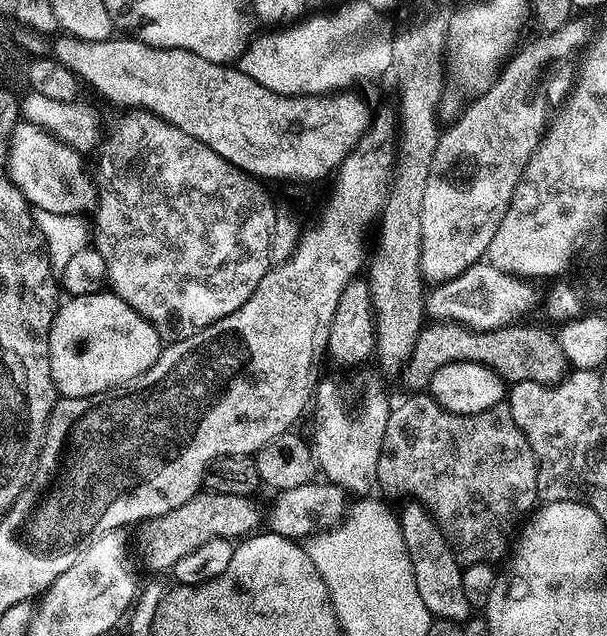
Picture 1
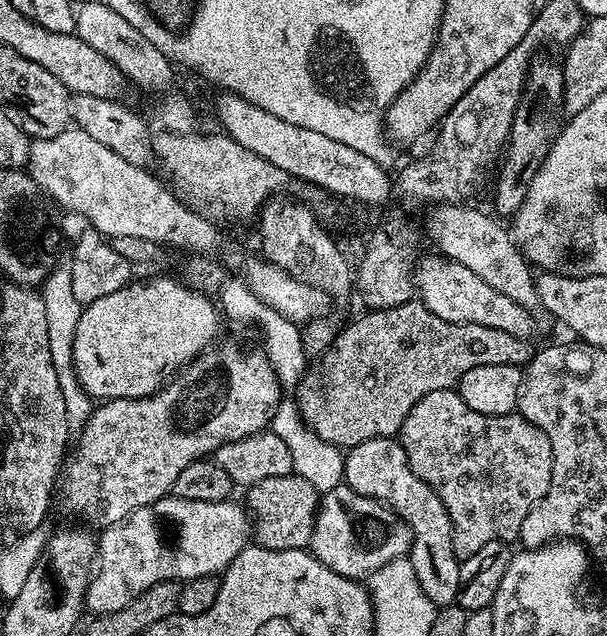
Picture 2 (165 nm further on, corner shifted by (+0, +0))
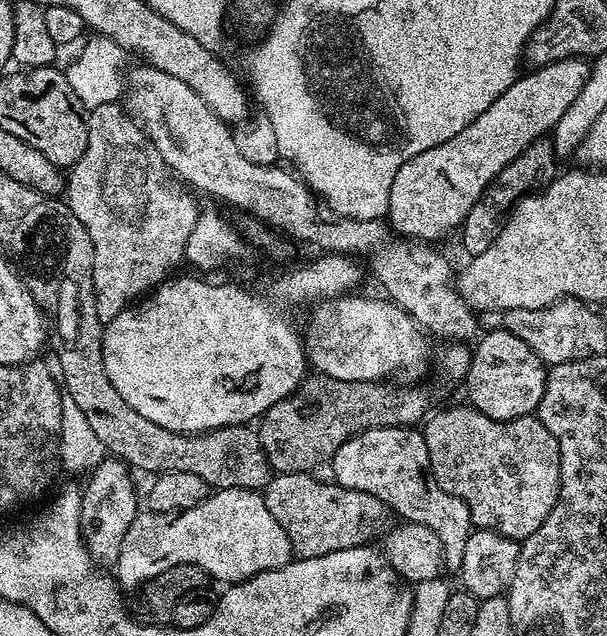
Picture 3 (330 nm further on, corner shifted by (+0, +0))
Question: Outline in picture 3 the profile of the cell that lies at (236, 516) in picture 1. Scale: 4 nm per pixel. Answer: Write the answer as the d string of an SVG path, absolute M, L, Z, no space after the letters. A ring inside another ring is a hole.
M284 472L273 475L262 489L266 510L286 530L286 538L290 538L292 551L299 559L322 558L322 554L334 554L334 550L371 545L372 539L393 523L393 513L374 494L350 490L318 477L311 472Z

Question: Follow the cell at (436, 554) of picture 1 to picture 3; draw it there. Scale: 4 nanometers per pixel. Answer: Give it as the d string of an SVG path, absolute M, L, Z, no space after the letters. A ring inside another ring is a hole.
M393 426L366 430L351 436L330 461L331 479L344 488L374 494L397 517L409 524L421 524L434 534L444 547L444 566L452 574L459 573L462 553L473 532L470 510L462 498L446 494L432 476L430 458L426 450L423 431L412 426Z

